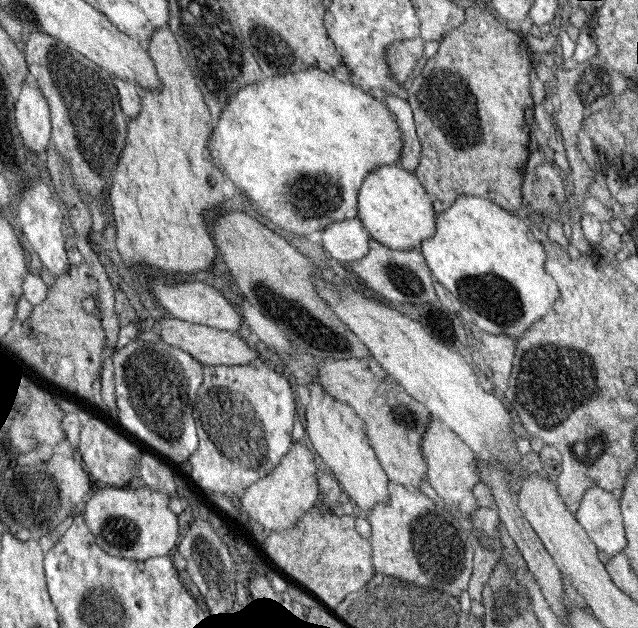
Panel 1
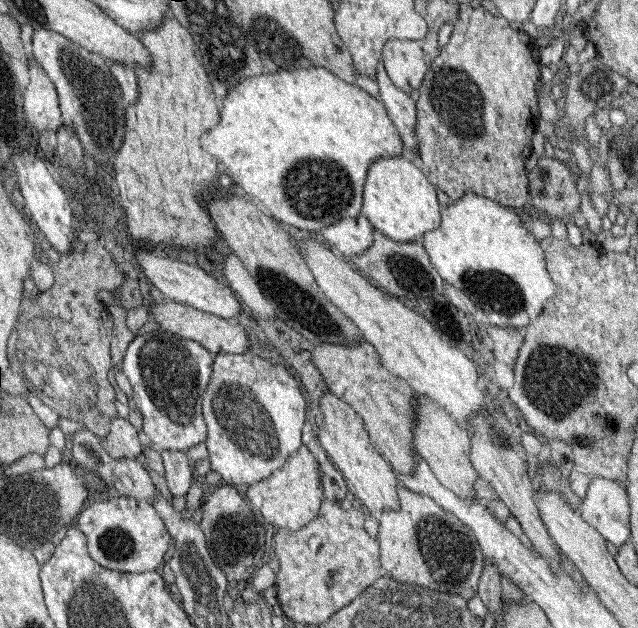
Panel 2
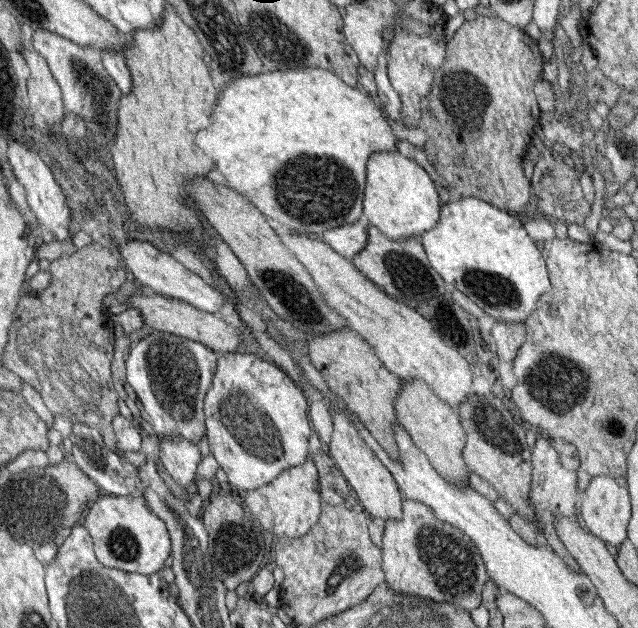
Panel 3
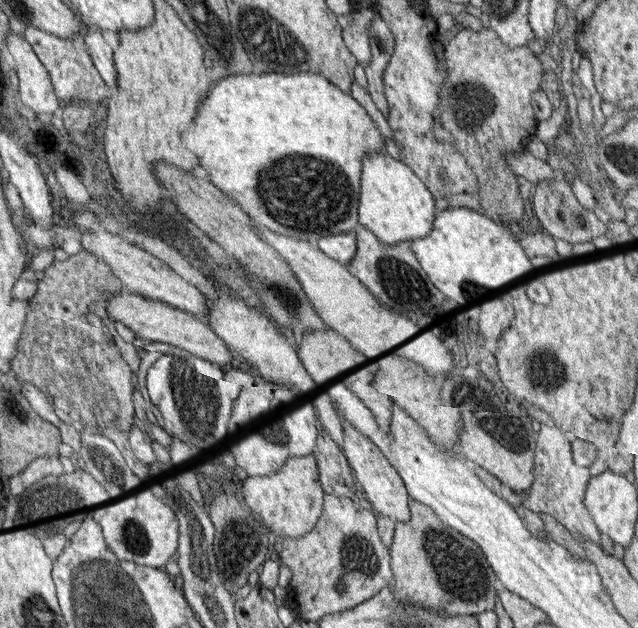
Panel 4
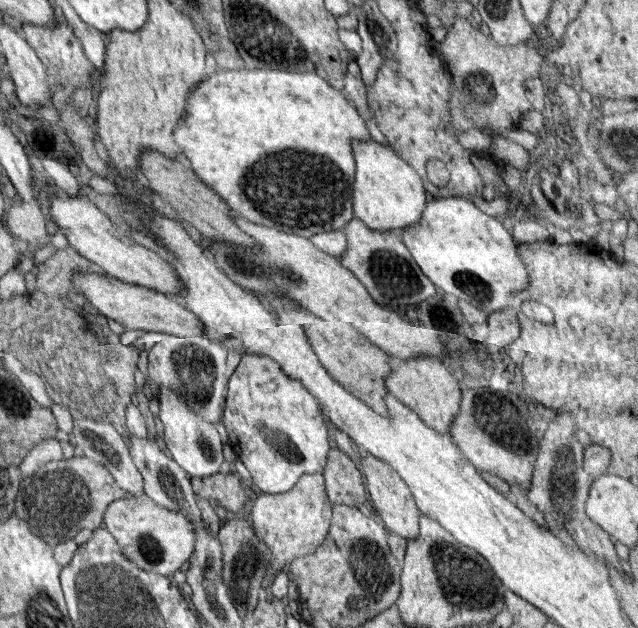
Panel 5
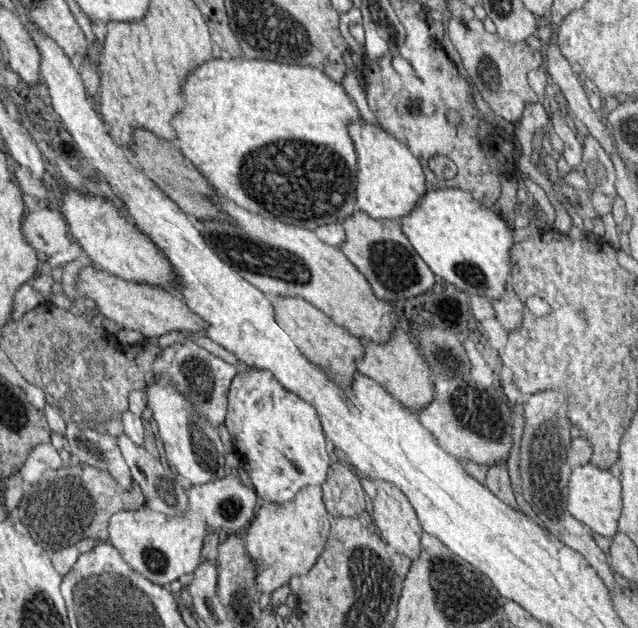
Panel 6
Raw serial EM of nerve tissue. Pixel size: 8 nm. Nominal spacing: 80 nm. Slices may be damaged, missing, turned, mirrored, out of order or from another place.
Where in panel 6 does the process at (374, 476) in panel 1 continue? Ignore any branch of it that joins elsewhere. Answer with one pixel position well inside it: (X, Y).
(396, 519)

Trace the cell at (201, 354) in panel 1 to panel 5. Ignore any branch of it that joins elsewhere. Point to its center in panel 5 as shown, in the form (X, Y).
(138, 309)

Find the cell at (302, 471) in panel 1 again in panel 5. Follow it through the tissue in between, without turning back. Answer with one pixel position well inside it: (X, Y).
(292, 525)

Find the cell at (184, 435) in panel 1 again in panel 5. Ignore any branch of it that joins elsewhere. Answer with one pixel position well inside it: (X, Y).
(200, 369)

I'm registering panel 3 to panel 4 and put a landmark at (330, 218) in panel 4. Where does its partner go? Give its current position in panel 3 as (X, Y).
(336, 213)

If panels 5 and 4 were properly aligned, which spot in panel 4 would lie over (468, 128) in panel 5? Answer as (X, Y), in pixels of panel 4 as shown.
(476, 138)

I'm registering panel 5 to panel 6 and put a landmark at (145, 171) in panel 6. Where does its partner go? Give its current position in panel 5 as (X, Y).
(142, 180)

